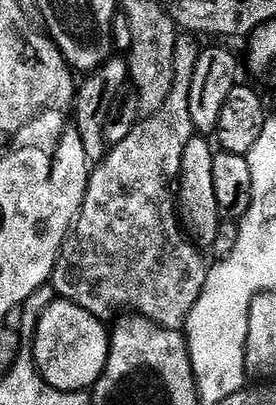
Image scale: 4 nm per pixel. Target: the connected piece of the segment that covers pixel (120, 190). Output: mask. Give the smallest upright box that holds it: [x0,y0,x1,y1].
[50,36,209,328]

